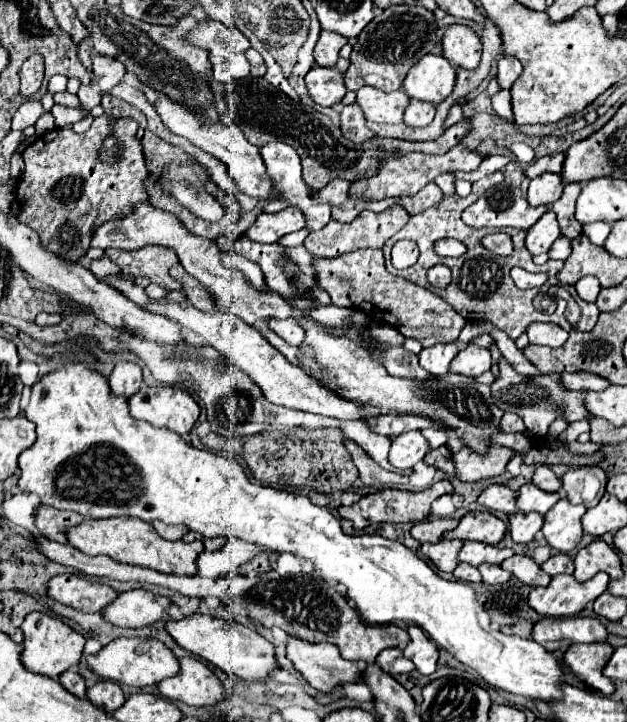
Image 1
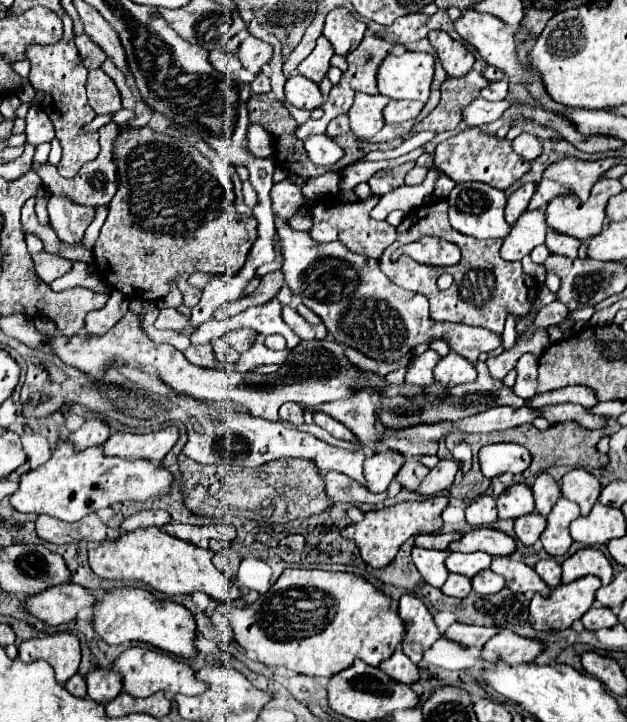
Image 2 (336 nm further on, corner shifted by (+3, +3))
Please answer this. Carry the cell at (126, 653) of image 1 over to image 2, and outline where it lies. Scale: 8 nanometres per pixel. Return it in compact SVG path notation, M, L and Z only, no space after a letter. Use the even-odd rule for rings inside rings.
M133 646L117 658L115 666L123 674L125 692L129 692L135 698L149 698L151 694L161 692L161 690L169 690L173 694L185 694L185 696L197 696L197 694L203 694L207 690L207 684L205 682L201 684L201 680L197 680L195 672L189 664L179 662L179 660L175 660L163 652Z

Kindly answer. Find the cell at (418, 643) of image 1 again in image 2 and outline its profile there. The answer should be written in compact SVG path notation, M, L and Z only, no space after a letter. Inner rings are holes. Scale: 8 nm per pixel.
M403 594L399 600L399 612L407 620L407 632L403 638L403 652L405 656L419 664L423 652L433 646L441 638L433 614L425 606L425 602L413 594Z

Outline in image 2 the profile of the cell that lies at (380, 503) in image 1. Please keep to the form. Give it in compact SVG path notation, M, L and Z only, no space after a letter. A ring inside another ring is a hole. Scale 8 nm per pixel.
M437 494L433 498L425 498L421 502L401 502L391 508L367 512L361 522L343 528L341 534L343 534L343 538L353 540L357 544L365 564L369 564L373 568L385 568L395 558L401 544L407 542L411 536L435 534L441 530L441 526L443 526L441 512L447 508L447 504L449 504L449 498L443 494Z

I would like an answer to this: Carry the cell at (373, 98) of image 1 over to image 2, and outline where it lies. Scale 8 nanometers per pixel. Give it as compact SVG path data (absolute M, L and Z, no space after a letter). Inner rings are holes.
M357 94L355 102L349 110L349 122L351 122L351 130L359 140L369 140L371 136L375 136L385 120L383 120L383 108L387 106L389 98L387 96L369 96L369 94Z

